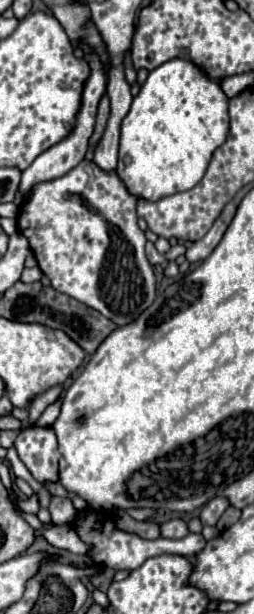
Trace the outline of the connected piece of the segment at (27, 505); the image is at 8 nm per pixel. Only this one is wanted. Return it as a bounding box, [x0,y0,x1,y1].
[18,493,39,515]

